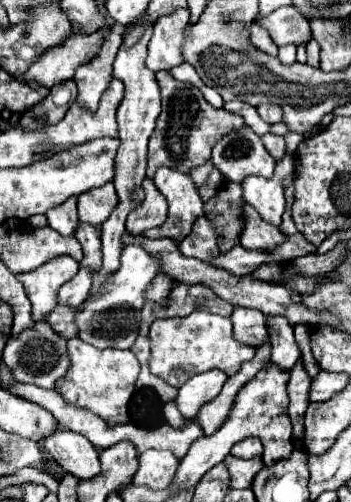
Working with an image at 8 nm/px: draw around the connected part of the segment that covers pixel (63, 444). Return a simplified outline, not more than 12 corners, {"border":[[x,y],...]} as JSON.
{"border":[[56,429],[44,437],[54,461],[76,479],[100,473],[84,435]]}

